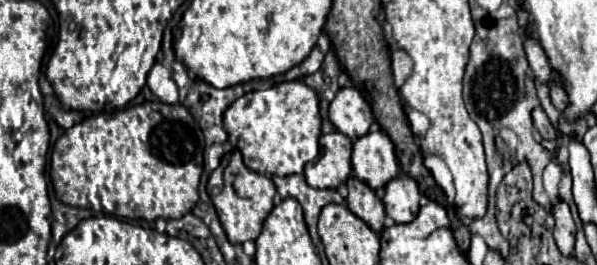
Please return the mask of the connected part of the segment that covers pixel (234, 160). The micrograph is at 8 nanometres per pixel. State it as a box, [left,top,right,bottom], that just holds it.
[206,149,276,245]

